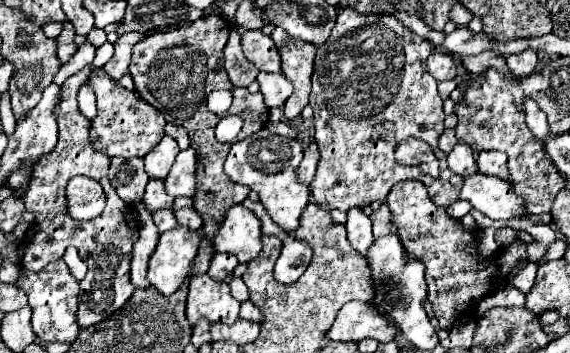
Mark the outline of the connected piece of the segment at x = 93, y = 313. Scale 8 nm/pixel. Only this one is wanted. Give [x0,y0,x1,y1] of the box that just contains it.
[22,68,138,326]

